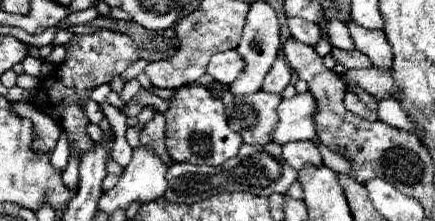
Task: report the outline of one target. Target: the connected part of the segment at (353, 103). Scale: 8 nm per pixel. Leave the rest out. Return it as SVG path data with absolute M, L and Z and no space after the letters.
M347 92L347 94L345 94L345 100L347 100L347 108L349 108L353 114L357 114L359 118L365 118L365 120L377 120L377 112L369 110L369 108L357 98L357 94Z

